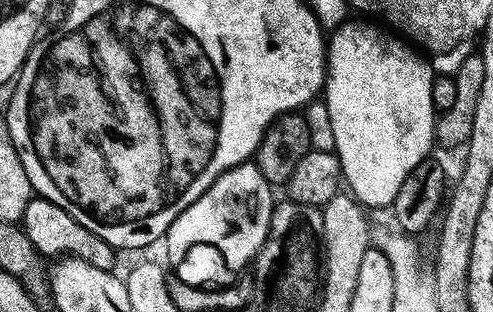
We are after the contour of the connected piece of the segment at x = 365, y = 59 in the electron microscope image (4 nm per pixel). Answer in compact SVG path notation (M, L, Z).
M346 20L328 35L328 73L323 101L331 118L335 153L341 162L343 182L348 193L366 208L389 208L395 196L399 196L403 180L407 180L411 171L430 157L429 149L434 149L435 111L431 104L431 84L435 70L420 58L422 55L408 41L402 40L396 33L372 21L361 21L365 22Z

